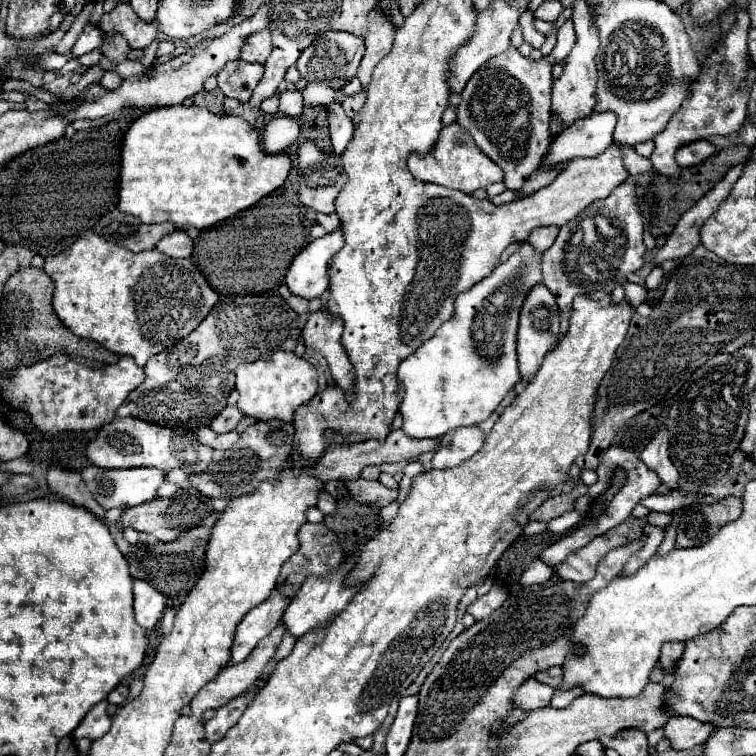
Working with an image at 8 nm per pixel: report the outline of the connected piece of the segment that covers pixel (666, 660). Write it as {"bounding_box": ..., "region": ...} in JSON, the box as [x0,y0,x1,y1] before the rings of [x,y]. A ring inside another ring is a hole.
{"bounding_box":[660,643,684,667],"region":[[[664,643],[660,651],[662,667],[674,667],[684,653],[684,643]]]}

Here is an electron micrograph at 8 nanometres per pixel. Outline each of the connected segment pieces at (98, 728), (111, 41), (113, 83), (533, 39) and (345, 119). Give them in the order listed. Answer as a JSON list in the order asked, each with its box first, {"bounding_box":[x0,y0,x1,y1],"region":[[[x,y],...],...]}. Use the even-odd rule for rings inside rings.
[{"bounding_box":[74,701,112,739],"region":[[[100,701],[98,705],[94,705],[86,717],[80,721],[80,725],[74,729],[74,739],[80,739],[80,737],[88,737],[88,739],[100,739],[108,729],[110,729],[110,723],[112,719],[108,717],[106,713],[106,701]]]},{"bounding_box":[102,33,132,65],"region":[[[110,33],[110,35],[104,35],[102,51],[116,65],[116,63],[120,63],[120,61],[124,61],[128,57],[128,53],[132,51],[132,47],[126,43],[126,39],[122,39],[122,35]]]},{"bounding_box":[100,69,120,89],"region":[[[108,69],[108,71],[104,71],[102,73],[102,79],[100,79],[100,83],[106,87],[106,89],[116,89],[118,85],[120,85],[120,75],[114,71],[114,69]]]},{"bounding_box":[520,9,546,49],"region":[[[524,9],[524,13],[522,13],[522,25],[520,25],[522,35],[524,35],[524,41],[530,43],[534,49],[540,49],[544,45],[544,41],[546,41],[546,35],[540,33],[534,27],[534,21],[536,21],[534,19],[534,13],[530,13],[530,9]]]},{"bounding_box":[326,103,352,155],"region":[[[340,103],[326,105],[328,109],[328,123],[330,123],[330,141],[334,147],[334,153],[342,155],[342,151],[348,145],[348,139],[352,137],[352,119],[344,113]]]}]

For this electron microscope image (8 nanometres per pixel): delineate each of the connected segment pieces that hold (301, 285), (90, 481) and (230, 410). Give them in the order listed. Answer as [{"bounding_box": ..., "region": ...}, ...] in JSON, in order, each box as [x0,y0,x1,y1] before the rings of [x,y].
[{"bounding_box":[286,227,344,299],"region":[[[338,227],[326,233],[324,237],[312,241],[308,247],[304,247],[294,257],[286,275],[286,285],[290,287],[290,291],[306,299],[322,295],[330,285],[330,275],[328,275],[330,259],[340,251],[342,245],[344,245],[344,235],[342,229]]]},{"bounding_box":[82,467,166,509],"region":[[[86,467],[82,469],[82,477],[94,499],[104,507],[104,509],[128,509],[146,501],[156,499],[156,493],[160,485],[166,481],[166,473],[158,471],[154,467],[134,467],[134,469],[100,469],[100,467]]]},{"bounding_box":[210,407,242,433],"region":[[[226,407],[220,415],[216,415],[210,423],[210,427],[216,431],[216,433],[228,433],[228,431],[234,431],[236,425],[240,423],[242,419],[242,411],[238,411],[238,407]]]}]

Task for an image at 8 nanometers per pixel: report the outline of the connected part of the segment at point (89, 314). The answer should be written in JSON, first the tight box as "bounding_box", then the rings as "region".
{"bounding_box":[44,231,218,367],"region":[[[94,231],[82,233],[72,247],[58,255],[48,255],[44,261],[44,271],[56,283],[52,305],[60,321],[78,337],[88,337],[112,353],[134,357],[140,367],[146,365],[152,355],[176,345],[182,337],[192,333],[218,301],[218,293],[190,259],[172,261],[158,249],[132,253],[116,243],[106,243],[106,239]]]}

